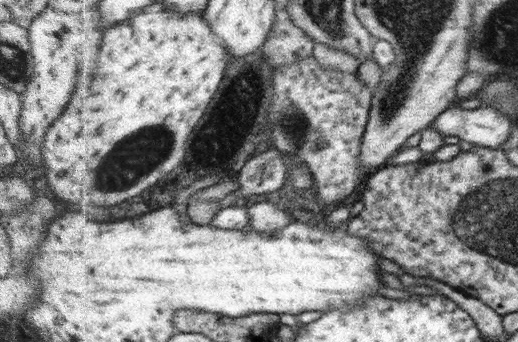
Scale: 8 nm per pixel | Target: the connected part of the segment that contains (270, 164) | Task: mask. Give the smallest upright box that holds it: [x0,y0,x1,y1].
[232,145,289,199]

